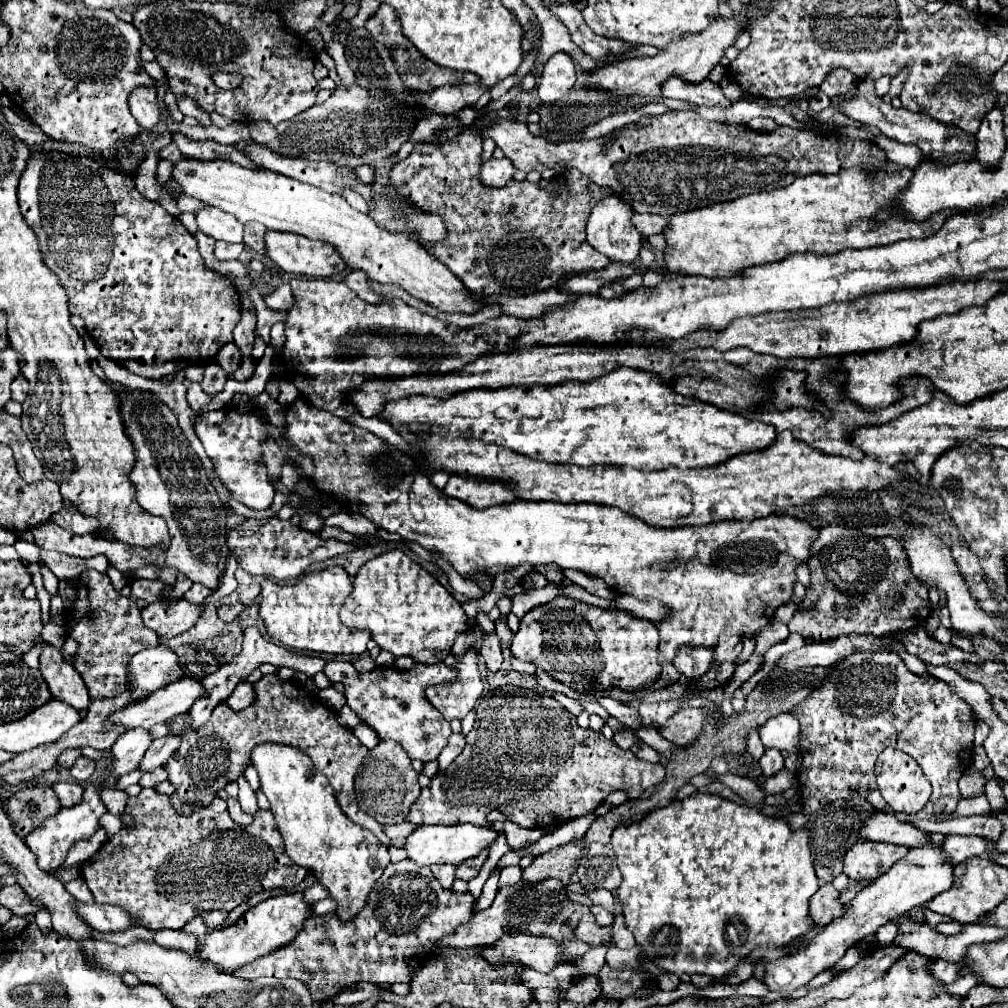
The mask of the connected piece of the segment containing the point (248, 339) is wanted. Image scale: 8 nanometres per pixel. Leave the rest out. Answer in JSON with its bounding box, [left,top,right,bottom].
[233,311,255,361]

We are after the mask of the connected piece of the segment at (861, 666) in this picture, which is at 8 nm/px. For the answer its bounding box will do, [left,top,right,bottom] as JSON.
[789,649,977,819]

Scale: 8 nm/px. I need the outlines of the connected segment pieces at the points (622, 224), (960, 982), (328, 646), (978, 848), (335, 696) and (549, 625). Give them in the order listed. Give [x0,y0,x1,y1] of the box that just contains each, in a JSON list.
[[587,195,641,263],[941,975,977,997],[259,567,371,655],[941,835,995,865],[321,687,345,711],[511,595,661,693]]

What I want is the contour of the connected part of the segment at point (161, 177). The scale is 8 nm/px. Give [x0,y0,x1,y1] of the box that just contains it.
[157,159,173,183]

